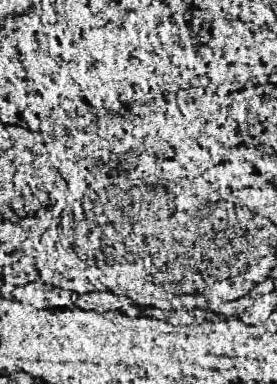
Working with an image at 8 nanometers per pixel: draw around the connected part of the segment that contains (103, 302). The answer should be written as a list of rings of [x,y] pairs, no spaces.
[[[97,289],[79,293],[75,295],[75,301],[73,301],[73,305],[79,309],[99,309],[99,311],[119,311],[129,303],[131,301],[123,295],[117,295],[111,291],[97,291]]]

